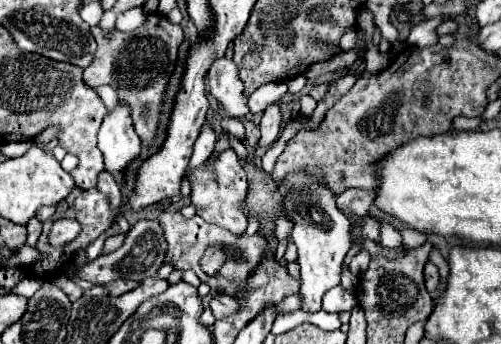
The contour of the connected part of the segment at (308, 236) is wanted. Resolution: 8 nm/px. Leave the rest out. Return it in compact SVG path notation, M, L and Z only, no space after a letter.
M305 170L287 176L283 186L279 188L279 194L283 196L285 208L293 218L293 230L289 238L299 250L297 262L301 264L301 284L303 284L303 290L299 294L303 296L303 310L319 312L323 294L341 282L341 266L345 254L351 248L351 236L349 236L351 224L337 210L335 206L337 196L325 184L325 180L315 178Z

